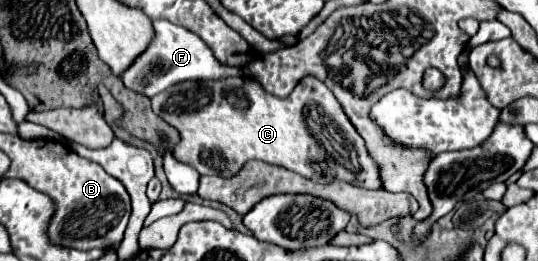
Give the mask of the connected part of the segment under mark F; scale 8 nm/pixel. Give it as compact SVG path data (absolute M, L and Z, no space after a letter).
M160 18L152 20L152 28L154 28L152 44L122 74L122 82L128 90L152 98L152 96L164 92L166 88L170 88L178 82L184 82L184 80L216 80L216 78L224 78L224 76L232 76L232 74L234 76L242 74L240 68L220 64L214 58L208 44L202 42L202 38L196 36L194 32L190 32L182 26L176 26L168 20L160 20Z

